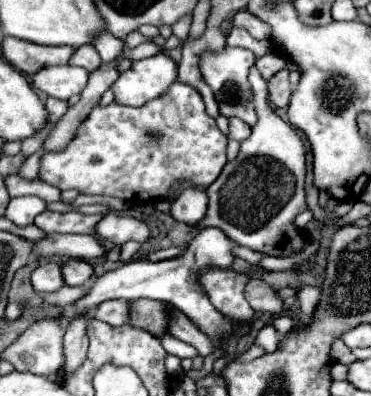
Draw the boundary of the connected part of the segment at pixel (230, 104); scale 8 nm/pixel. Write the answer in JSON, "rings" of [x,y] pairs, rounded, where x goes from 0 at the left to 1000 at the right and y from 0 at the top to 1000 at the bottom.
{"rings":[[[604,116],[598,126],[550,126],[539,141],[539,157],[534,157],[539,182],[544,182],[544,202],[571,222],[582,258],[593,268],[593,288],[609,298],[642,293],[674,318],[690,313],[690,283],[685,283],[685,263],[679,263],[668,177],[674,177],[674,167],[690,162],[690,152],[695,152],[690,136],[663,121]]]}

